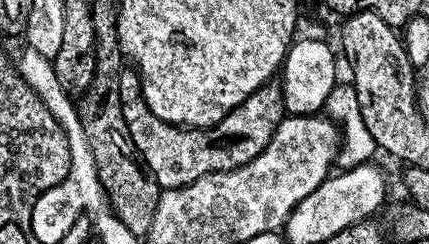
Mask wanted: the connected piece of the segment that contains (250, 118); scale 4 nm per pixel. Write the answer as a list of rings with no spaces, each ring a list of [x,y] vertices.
[[[123,68],[117,79],[122,118],[126,121],[132,143],[162,189],[179,189],[209,173],[232,171],[244,163],[252,163],[252,159],[268,147],[274,138],[274,128],[287,116],[281,84],[267,83],[210,128],[187,129],[181,125],[169,125],[152,113],[142,98],[142,78],[133,68]]]

